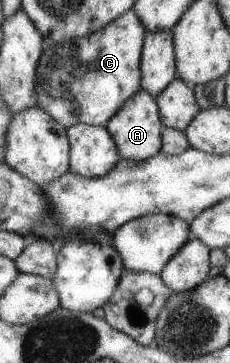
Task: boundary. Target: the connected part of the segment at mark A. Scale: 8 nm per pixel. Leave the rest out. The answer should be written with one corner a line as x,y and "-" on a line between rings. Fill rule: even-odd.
139,88
117,111
116,115
104,126
110,135
112,142
116,145
119,159
130,159
131,161
143,161
161,150
161,122
158,116
156,99
148,91

